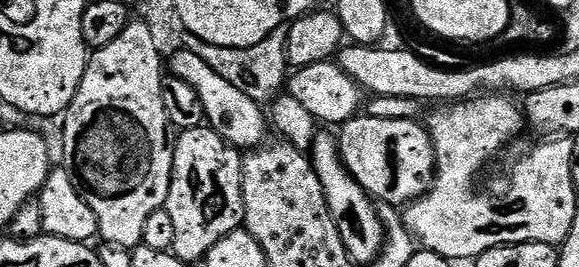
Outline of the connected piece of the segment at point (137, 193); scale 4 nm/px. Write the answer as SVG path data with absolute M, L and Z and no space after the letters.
M140 17L133 18L126 25L126 29L122 29L122 33L118 33L115 41L110 41L110 45L105 47L95 48L89 54L86 73L78 85L76 100L72 102L62 116L62 122L64 122L64 161L62 161L62 167L68 171L69 177L73 181L74 189L81 195L82 201L94 211L94 216L97 217L99 238L105 243L113 243L129 249L135 249L143 244L143 230L146 229L146 221L150 220L152 213L161 210L167 204L168 194L170 193L176 145L173 128L166 117L166 105L162 105L162 81L164 80L165 72L163 70L160 71L160 62L162 62L162 56L158 49L155 48L153 34L150 33L150 26L144 23L144 20Z

